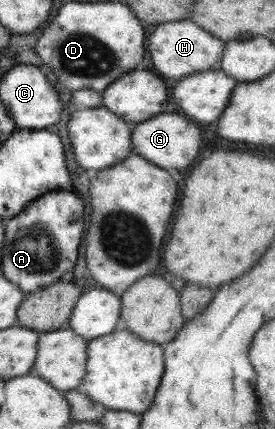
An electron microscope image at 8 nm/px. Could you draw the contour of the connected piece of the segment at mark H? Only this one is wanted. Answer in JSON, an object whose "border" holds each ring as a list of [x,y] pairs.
{"border":[[[189,19],[179,21],[165,22],[159,24],[158,28],[150,34],[150,38],[146,40],[146,60],[150,58],[152,68],[168,78],[178,78],[180,80],[192,72],[202,72],[202,70],[210,70],[212,66],[217,68],[218,60],[222,56],[222,42],[212,38],[210,34],[206,34],[204,30],[200,30]]]}

